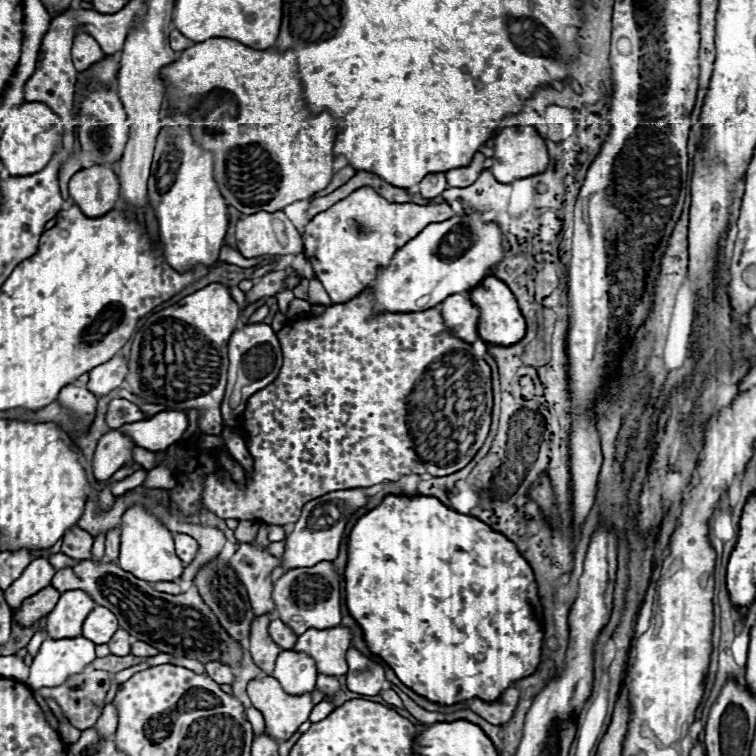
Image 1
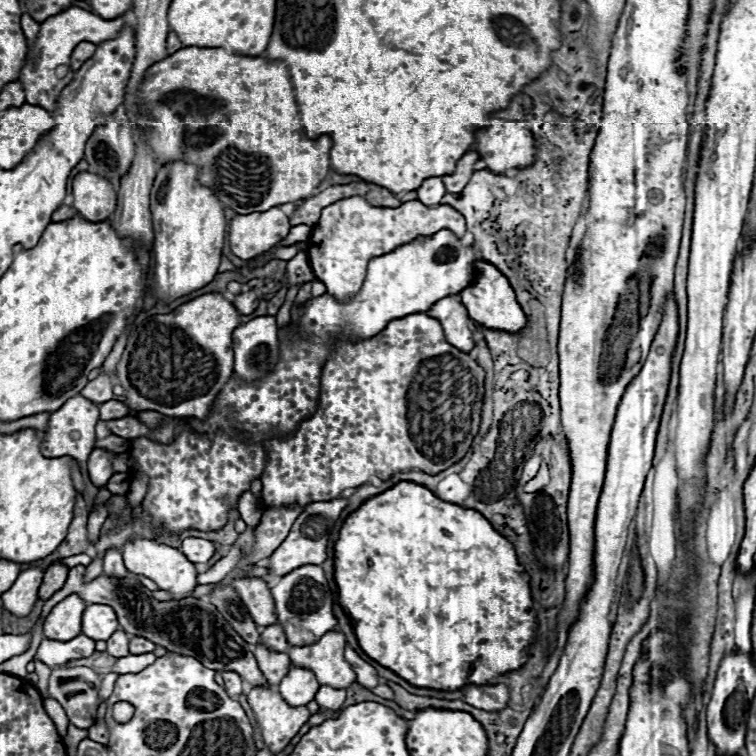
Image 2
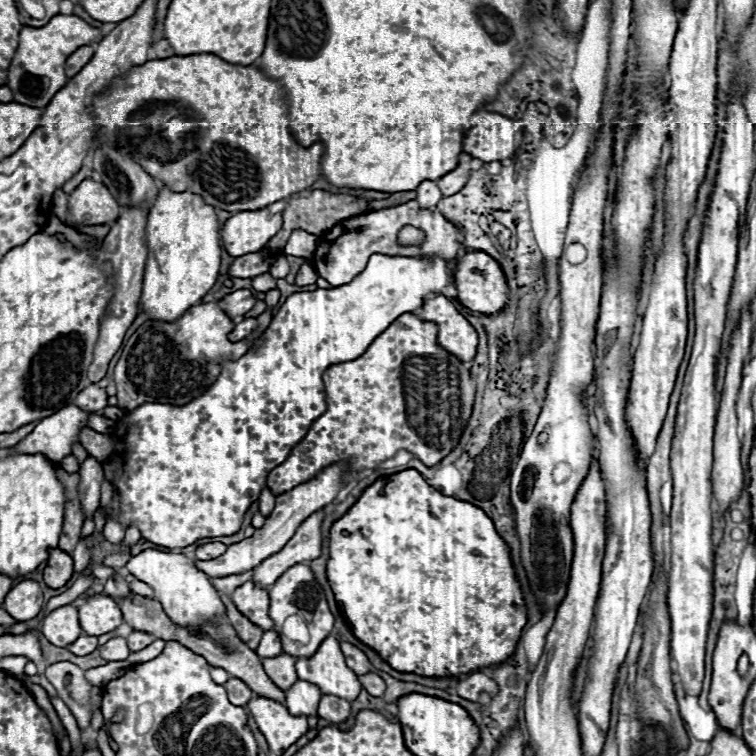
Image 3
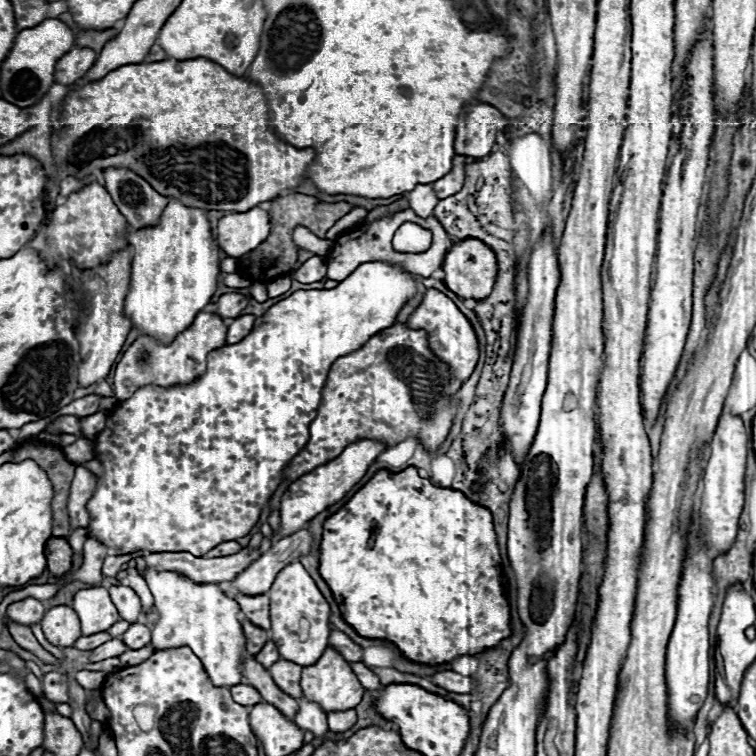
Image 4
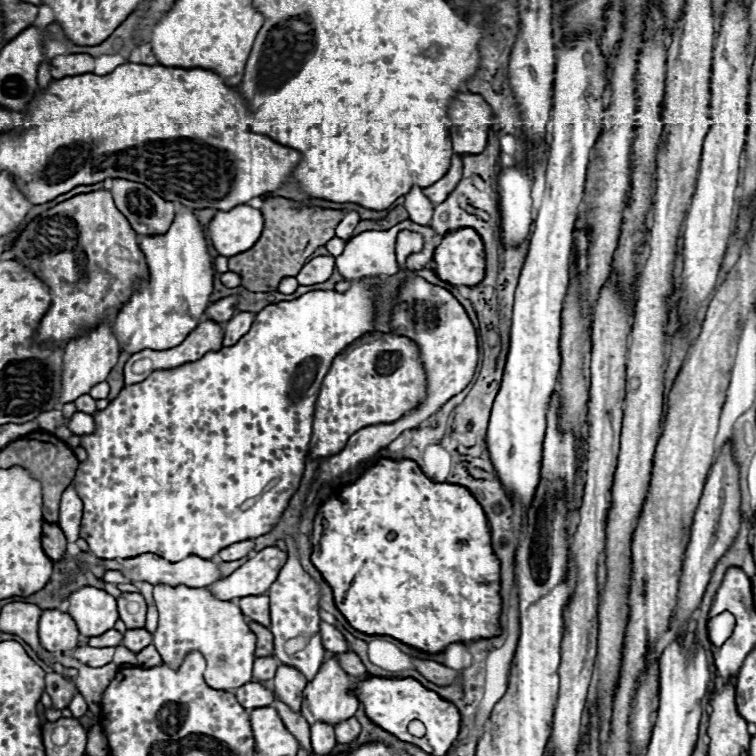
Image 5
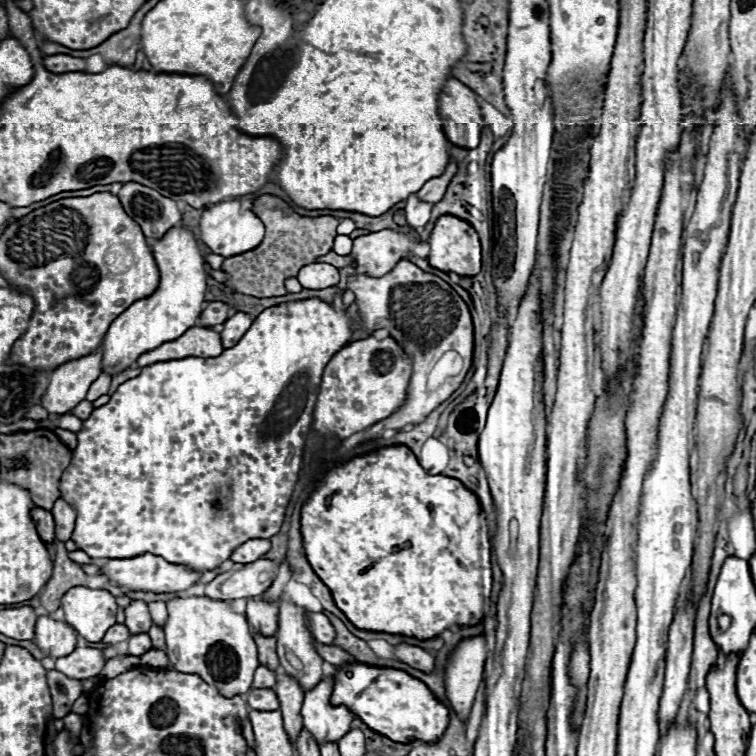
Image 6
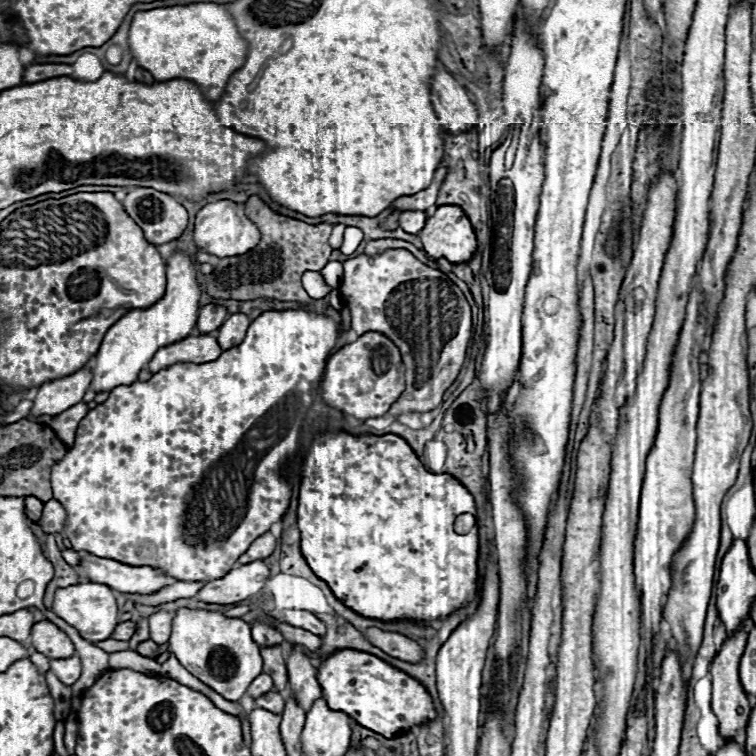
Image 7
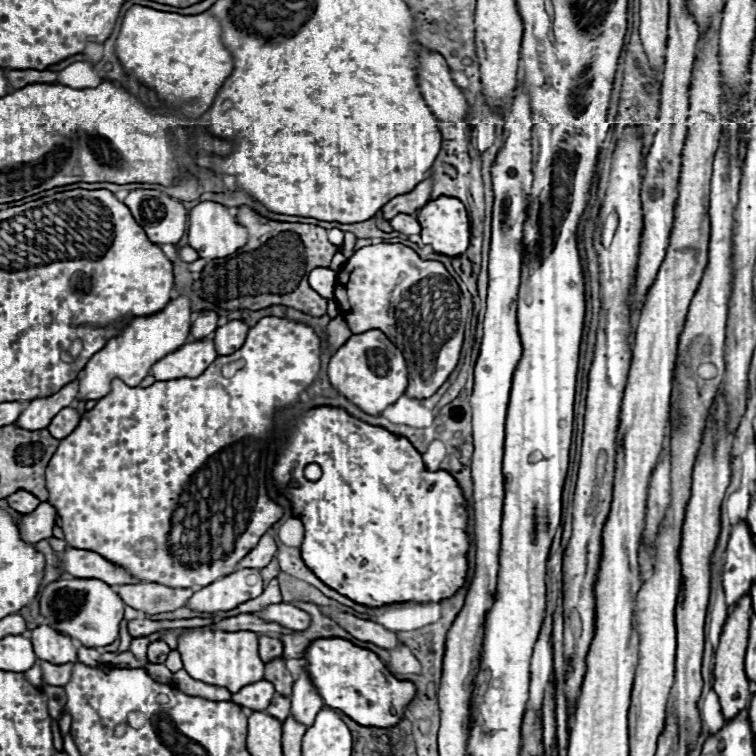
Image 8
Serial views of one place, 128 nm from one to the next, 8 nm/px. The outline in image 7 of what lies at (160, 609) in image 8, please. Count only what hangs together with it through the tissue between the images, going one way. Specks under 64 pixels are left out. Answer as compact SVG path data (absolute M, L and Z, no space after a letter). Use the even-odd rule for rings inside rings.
M174 582L170 586L164 586L158 592L152 594L122 594L122 592L114 592L118 602L126 602L132 600L136 604L146 604L146 606L158 606L158 604L166 604L166 602L174 602L180 598L192 598L206 582Z

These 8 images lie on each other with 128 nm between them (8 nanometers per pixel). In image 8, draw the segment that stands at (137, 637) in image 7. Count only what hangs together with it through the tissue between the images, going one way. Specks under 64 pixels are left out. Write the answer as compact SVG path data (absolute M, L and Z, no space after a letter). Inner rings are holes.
M134 638L134 640L132 640L132 644L130 644L130 652L136 656L136 660L140 660L140 662L148 662L148 656L146 656L148 644L150 644L148 638Z

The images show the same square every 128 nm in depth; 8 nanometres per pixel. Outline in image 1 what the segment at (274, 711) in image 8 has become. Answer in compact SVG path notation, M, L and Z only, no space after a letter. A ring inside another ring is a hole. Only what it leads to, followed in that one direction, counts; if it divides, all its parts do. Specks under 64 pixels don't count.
M210 662L206 664L206 672L210 674L210 678L214 678L218 684L230 684L234 682L234 674L230 670L230 666L220 664L220 662Z

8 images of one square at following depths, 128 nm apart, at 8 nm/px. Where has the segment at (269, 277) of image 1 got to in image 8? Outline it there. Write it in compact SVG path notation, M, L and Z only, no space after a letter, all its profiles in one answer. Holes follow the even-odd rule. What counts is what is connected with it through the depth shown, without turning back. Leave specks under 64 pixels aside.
M204 310L204 312L200 312L200 316L194 320L194 324L192 324L192 328L190 328L190 336L192 336L194 340L204 340L204 338L208 338L216 328L218 328L218 314Z

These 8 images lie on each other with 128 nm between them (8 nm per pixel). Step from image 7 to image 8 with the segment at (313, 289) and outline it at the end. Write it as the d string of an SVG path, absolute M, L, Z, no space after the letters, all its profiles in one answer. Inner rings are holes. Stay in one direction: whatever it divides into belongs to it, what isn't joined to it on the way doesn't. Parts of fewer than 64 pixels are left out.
M316 268L308 274L310 286L324 298L334 298L334 286L336 286L336 274L330 268Z

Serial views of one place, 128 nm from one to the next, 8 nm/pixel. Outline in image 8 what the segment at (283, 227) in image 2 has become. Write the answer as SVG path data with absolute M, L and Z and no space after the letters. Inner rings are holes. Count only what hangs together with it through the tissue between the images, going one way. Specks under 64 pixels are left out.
M200 202L188 214L188 244L200 258L214 260L234 254L248 240L230 210L216 202Z

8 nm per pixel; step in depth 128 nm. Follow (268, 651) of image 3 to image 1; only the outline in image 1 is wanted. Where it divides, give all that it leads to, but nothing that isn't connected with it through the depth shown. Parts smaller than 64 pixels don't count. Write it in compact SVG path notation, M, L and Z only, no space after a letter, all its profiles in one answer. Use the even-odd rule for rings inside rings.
M272 620L270 626L268 626L268 632L270 632L270 638L282 648L282 650L292 650L294 642L296 642L296 636L294 632L280 620Z

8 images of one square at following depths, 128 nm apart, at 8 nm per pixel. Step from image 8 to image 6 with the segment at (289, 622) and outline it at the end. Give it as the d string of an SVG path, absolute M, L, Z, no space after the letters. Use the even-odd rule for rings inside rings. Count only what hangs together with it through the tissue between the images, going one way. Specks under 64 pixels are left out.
M308 612L306 618L308 618L308 628L310 628L312 636L318 642L322 642L322 644L332 644L334 642L336 632L334 632L330 620L324 614L320 614L320 612Z

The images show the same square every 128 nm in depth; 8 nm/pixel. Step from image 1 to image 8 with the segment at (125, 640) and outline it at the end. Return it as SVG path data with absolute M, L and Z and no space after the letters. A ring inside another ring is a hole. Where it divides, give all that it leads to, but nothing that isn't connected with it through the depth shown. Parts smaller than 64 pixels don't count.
M40 662L40 670L42 670L42 678L48 686L64 686L70 680L70 670L74 664L70 666L54 666L50 662Z

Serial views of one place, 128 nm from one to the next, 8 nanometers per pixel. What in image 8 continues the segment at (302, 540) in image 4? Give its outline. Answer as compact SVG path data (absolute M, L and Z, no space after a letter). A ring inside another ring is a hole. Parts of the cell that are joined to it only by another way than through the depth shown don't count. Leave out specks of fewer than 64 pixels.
M242 568L194 592L192 598L188 598L186 606L196 612L218 614L234 610L242 602L248 602L260 594L262 594L260 572L256 568Z

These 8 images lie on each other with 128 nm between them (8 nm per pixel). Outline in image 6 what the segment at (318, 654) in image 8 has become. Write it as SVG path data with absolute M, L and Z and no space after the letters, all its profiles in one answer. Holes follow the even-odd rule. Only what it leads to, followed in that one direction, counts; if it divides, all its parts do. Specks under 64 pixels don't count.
M346 662L338 666L332 690L332 706L346 706L374 732L402 744L416 740L436 742L448 726L448 708L440 704L424 682L396 668L380 668L364 662Z

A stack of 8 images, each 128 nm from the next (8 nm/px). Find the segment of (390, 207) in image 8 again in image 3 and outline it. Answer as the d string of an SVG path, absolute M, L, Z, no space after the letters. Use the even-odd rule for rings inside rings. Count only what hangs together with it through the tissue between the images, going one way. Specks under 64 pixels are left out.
M462 152L460 158L458 158L458 168L436 180L436 184L438 184L438 188L442 190L444 196L452 196L452 194L462 190L462 186L468 180L468 174L470 174L470 160L472 160L472 156Z

